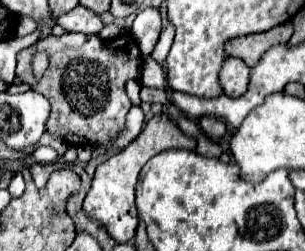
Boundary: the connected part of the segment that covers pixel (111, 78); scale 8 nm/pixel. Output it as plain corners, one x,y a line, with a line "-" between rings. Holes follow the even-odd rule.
63,34
63,36
49,36
45,40
35,42
33,46
21,50
17,54
17,78
25,84
29,84
33,90
41,92
49,102
51,102
51,114
45,124
49,134
61,136
67,144
71,146
81,146
81,144
95,144
95,142
109,142
123,130
125,126
125,116
131,108
131,100
125,92
127,80
139,80
141,78
141,64
143,56
131,38
131,34
115,38
115,40
103,40
99,34
-
37,52
47,52
49,56
49,70
43,74
41,80
35,80
31,66
31,60

